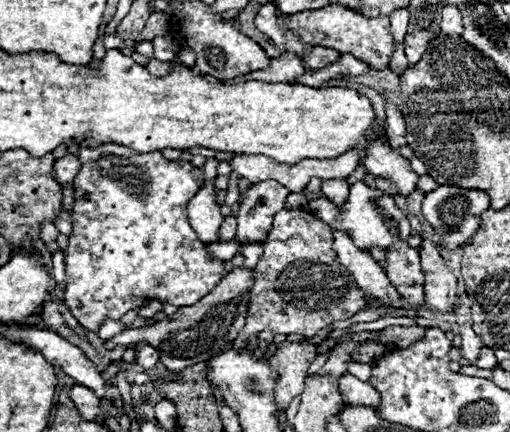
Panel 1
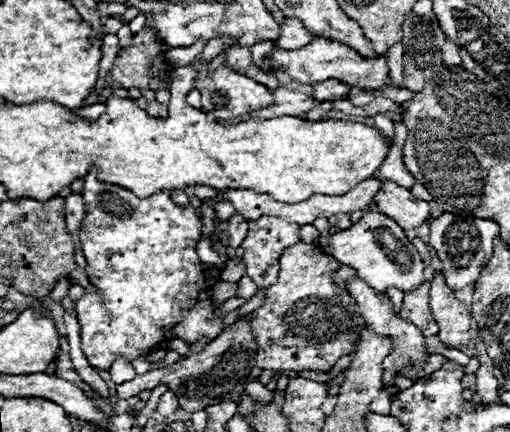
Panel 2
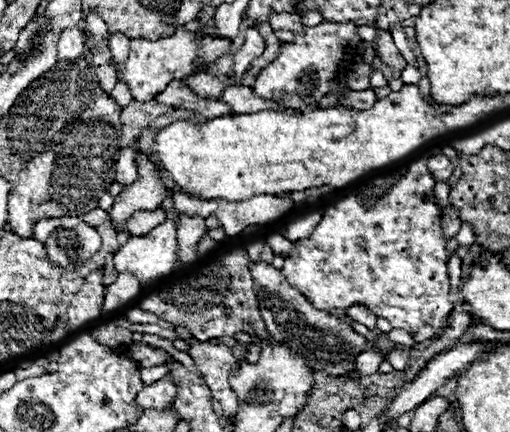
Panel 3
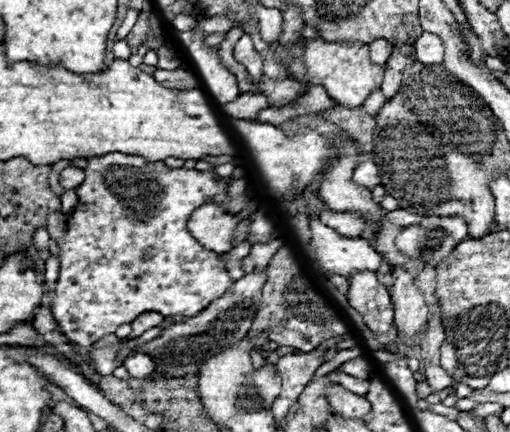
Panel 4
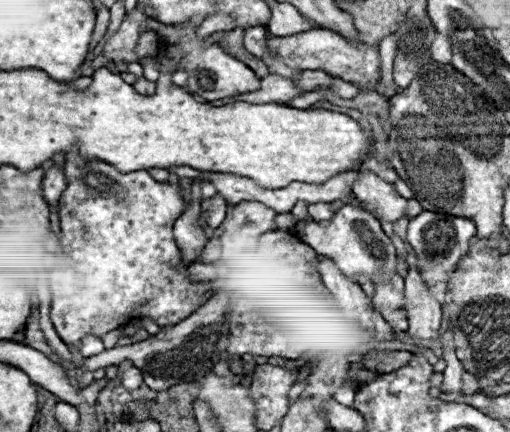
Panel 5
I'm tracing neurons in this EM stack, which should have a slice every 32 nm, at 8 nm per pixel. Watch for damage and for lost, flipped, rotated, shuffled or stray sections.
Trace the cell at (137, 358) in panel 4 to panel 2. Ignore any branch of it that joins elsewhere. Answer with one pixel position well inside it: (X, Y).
(169, 402)

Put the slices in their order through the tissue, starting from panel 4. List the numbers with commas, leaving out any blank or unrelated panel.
4, 3, 1, 5, 2

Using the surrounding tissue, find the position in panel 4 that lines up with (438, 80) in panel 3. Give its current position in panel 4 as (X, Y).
(95, 51)

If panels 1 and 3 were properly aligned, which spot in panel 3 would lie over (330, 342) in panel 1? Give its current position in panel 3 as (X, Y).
(181, 345)

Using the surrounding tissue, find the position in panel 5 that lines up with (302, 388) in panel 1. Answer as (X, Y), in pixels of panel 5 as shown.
(284, 411)

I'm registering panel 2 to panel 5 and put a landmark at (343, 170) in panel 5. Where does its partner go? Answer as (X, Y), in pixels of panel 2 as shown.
(361, 179)

